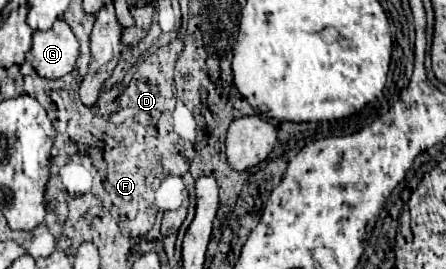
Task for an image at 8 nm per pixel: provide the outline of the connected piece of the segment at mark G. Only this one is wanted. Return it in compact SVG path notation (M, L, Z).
M58 19L50 31L34 31L28 61L40 77L58 79L74 69L78 55L78 39L70 25Z

